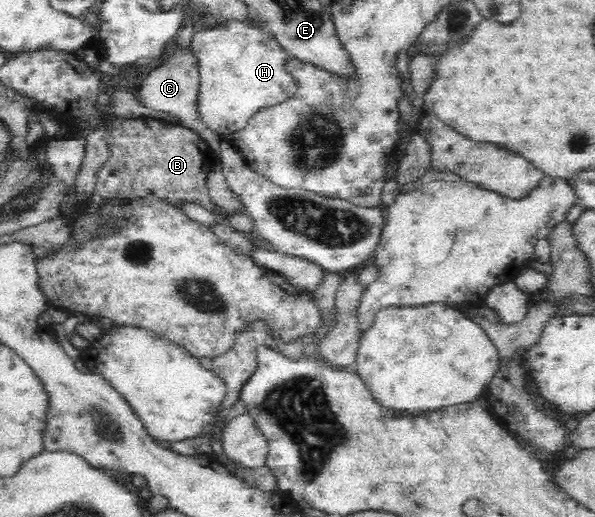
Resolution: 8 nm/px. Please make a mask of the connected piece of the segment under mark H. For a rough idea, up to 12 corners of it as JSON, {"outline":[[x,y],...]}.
{"outline":[[258,20],[195,33],[199,118],[224,143],[296,96]]}

